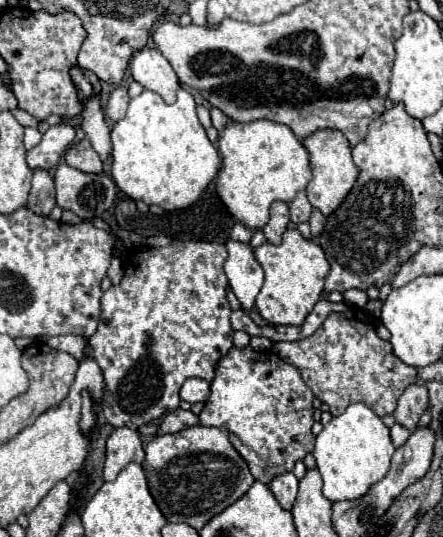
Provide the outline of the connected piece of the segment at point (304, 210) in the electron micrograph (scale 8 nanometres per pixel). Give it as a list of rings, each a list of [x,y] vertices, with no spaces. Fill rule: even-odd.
[[[299,191],[297,197],[289,203],[289,209],[291,209],[291,221],[297,225],[297,223],[303,223],[309,219],[313,207],[309,205],[307,197],[305,197],[305,191]]]

